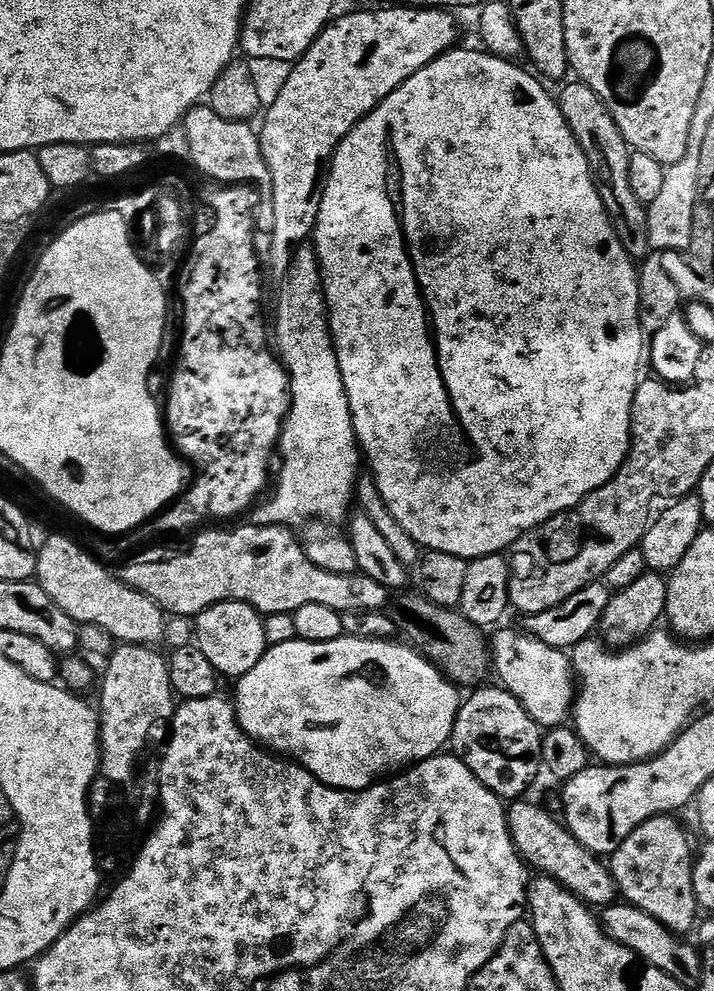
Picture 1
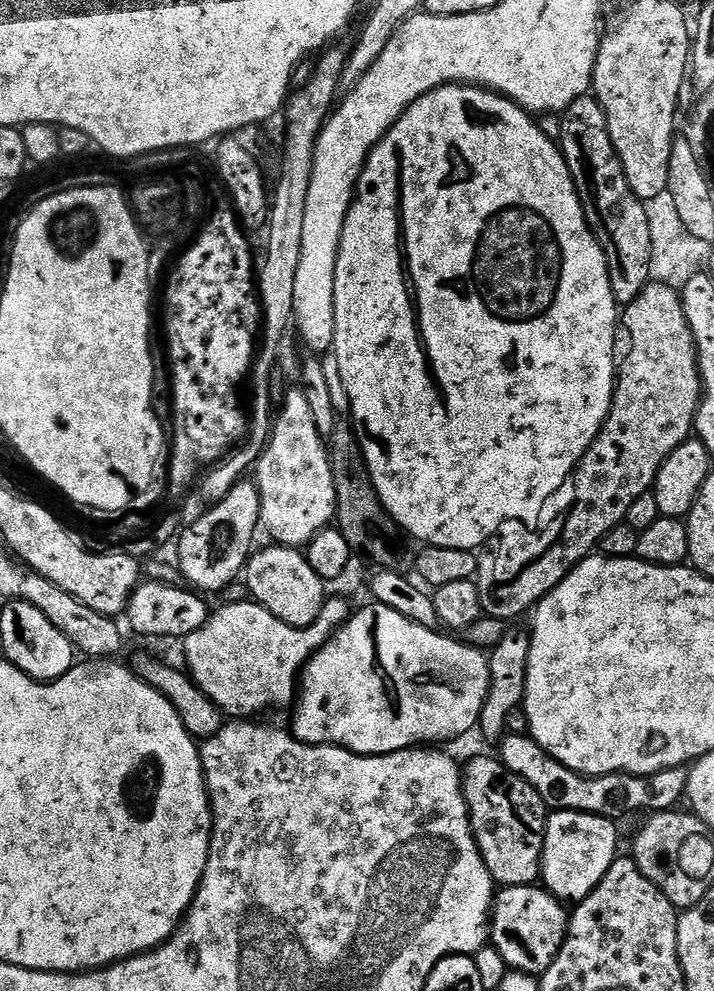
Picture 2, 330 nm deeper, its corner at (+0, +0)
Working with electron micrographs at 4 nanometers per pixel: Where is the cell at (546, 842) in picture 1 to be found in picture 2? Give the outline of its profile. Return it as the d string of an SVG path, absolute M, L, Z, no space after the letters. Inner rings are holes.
M495 755L493 757L476 756L468 765L465 763L462 768L462 783L464 785L464 801L468 803L468 817L472 823L472 833L493 881L497 885L509 888L523 884L535 885L541 879L540 856L544 853L546 825L550 815L538 790L534 790L534 786L530 786L530 782L518 778L518 774L509 770Z

